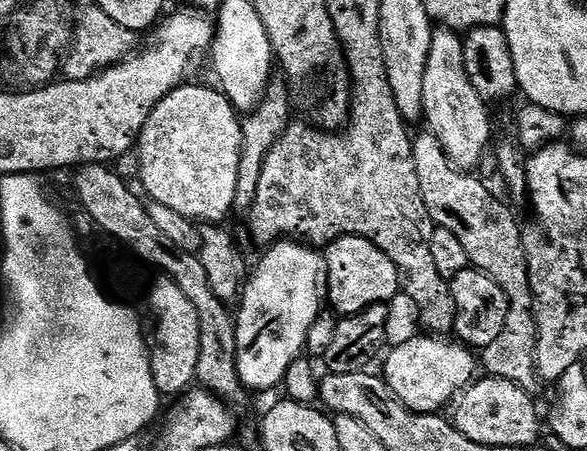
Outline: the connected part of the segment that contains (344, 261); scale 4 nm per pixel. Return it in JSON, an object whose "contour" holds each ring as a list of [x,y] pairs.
{"contour":[[[339,237],[325,249],[325,297],[331,300],[339,315],[365,311],[371,305],[390,302],[401,292],[399,273],[393,262],[375,246],[374,240],[366,237]]]}

